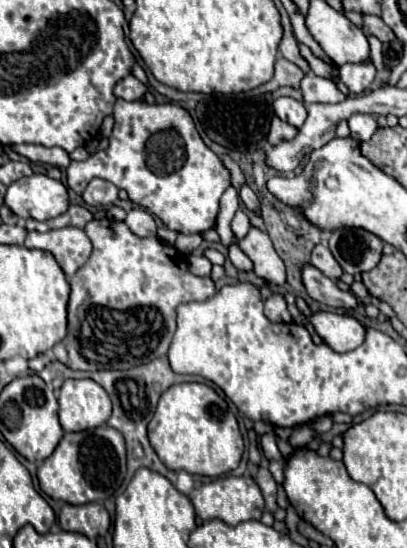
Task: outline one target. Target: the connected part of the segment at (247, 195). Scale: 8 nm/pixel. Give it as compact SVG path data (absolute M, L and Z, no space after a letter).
M243 185L241 189L239 189L239 197L243 199L243 203L245 203L245 207L247 209L251 209L251 211L255 211L255 213L259 213L259 209L261 209L261 203L259 203L259 199L257 199L257 195L247 187L247 185Z

